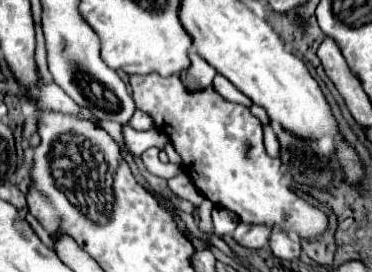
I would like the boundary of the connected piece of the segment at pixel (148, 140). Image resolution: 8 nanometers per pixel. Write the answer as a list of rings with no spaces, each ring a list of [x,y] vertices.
[[[124,126],[122,128],[122,134],[124,134],[124,142],[126,142],[126,148],[128,152],[132,154],[142,154],[144,150],[156,146],[160,150],[164,150],[164,146],[170,142],[166,138],[166,134],[162,134],[160,130],[152,128],[152,130],[134,130],[130,126]]]

